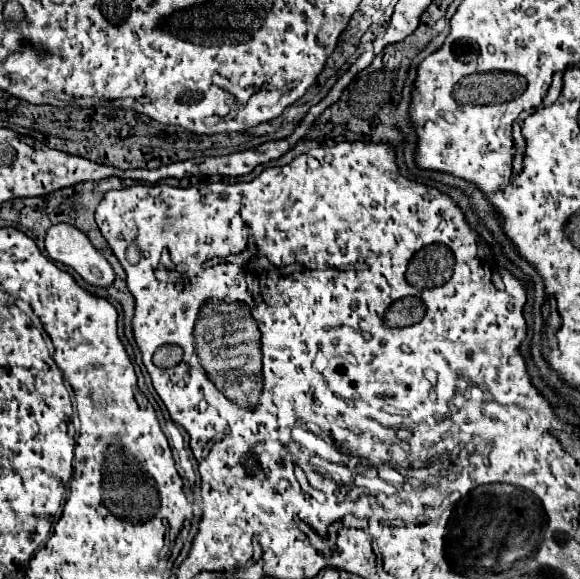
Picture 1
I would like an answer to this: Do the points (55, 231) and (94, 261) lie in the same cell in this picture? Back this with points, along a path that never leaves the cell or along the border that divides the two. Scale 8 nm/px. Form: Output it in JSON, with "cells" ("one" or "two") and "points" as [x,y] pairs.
{"cells":"one","points":[[59,240]]}

